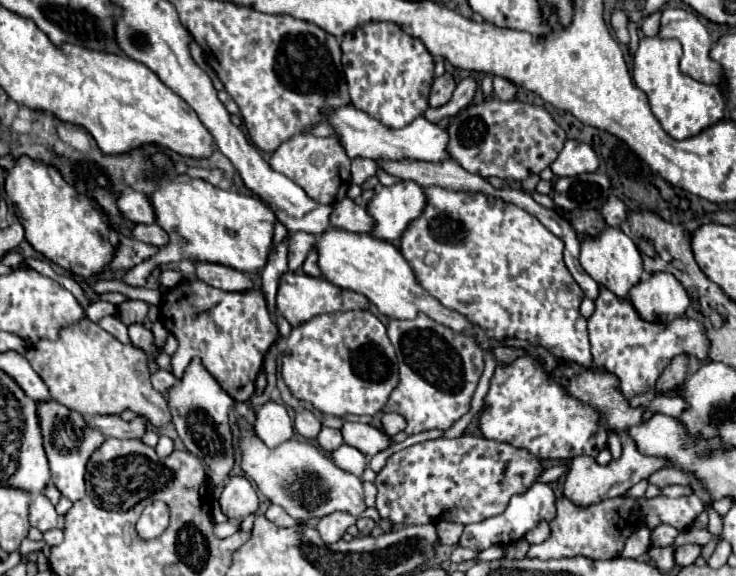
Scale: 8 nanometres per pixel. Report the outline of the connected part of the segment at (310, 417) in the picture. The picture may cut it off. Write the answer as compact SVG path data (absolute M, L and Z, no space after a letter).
M306 410L306 412L298 412L298 414L296 414L294 428L296 428L296 432L298 432L300 436L304 436L304 438L308 438L308 440L316 440L318 432L322 430L322 424L320 424L320 420L318 420L312 412Z

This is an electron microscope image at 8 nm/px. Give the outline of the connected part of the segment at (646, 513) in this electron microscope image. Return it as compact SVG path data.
M692 494L692 496L682 496L682 498L666 498L666 496L656 496L656 498L626 498L626 496L618 496L618 498L610 498L592 506L576 506L574 502L570 502L566 496L562 496L556 502L556 518L550 522L552 534L546 542L542 544L534 544L530 546L528 558L540 558L540 560L548 560L548 558L570 558L570 556L586 556L592 560L610 560L616 558L622 550L624 550L624 542L626 538L636 532L638 528L646 526L648 530L654 530L658 524L670 524L674 522L674 518L680 518L678 524L686 524L686 516L688 512L702 512L702 500Z

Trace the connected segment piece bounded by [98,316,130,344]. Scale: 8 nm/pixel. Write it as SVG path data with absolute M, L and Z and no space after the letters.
M106 316L106 318L102 318L98 324L100 324L106 332L110 332L116 340L120 340L120 342L124 342L124 344L130 342L130 338L128 338L128 328L126 328L116 316Z

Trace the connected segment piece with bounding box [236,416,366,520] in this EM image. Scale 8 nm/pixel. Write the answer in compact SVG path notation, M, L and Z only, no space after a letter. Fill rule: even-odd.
M236 418L240 428L240 468L248 478L252 478L258 490L272 502L282 506L292 518L308 520L314 516L326 516L336 510L350 512L352 516L360 516L366 508L362 480L350 472L340 470L318 446L300 440L286 440L276 448L268 448L258 434L254 432L252 424L244 418Z

